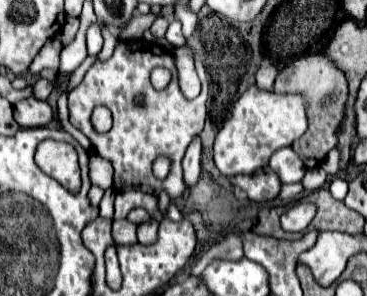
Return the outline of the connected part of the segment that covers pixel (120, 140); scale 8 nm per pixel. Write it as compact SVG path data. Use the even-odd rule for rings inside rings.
M117 41L113 55L107 61L97 61L85 73L83 81L69 93L69 111L71 111L73 127L77 127L79 131L87 135L97 155L113 163L115 191L143 187L143 193L159 197L159 193L165 189L167 195L175 199L185 193L183 169L181 169L181 159L185 155L185 149L189 147L193 137L197 137L203 131L208 118L209 79L207 79L205 65L196 60L195 66L201 82L201 93L195 99L185 99L185 95L179 89L179 83L169 83L169 87L163 91L153 89L149 81L149 73L157 65L171 69L173 77L177 77L175 57L169 49L163 49L157 43L145 43L145 41ZM137 95L143 97L141 103L137 103ZM95 105L105 105L113 113L113 129L109 133L101 135L93 131L89 119ZM161 153L165 153L173 161L171 173L167 175L165 181L159 181L151 169L153 159Z

